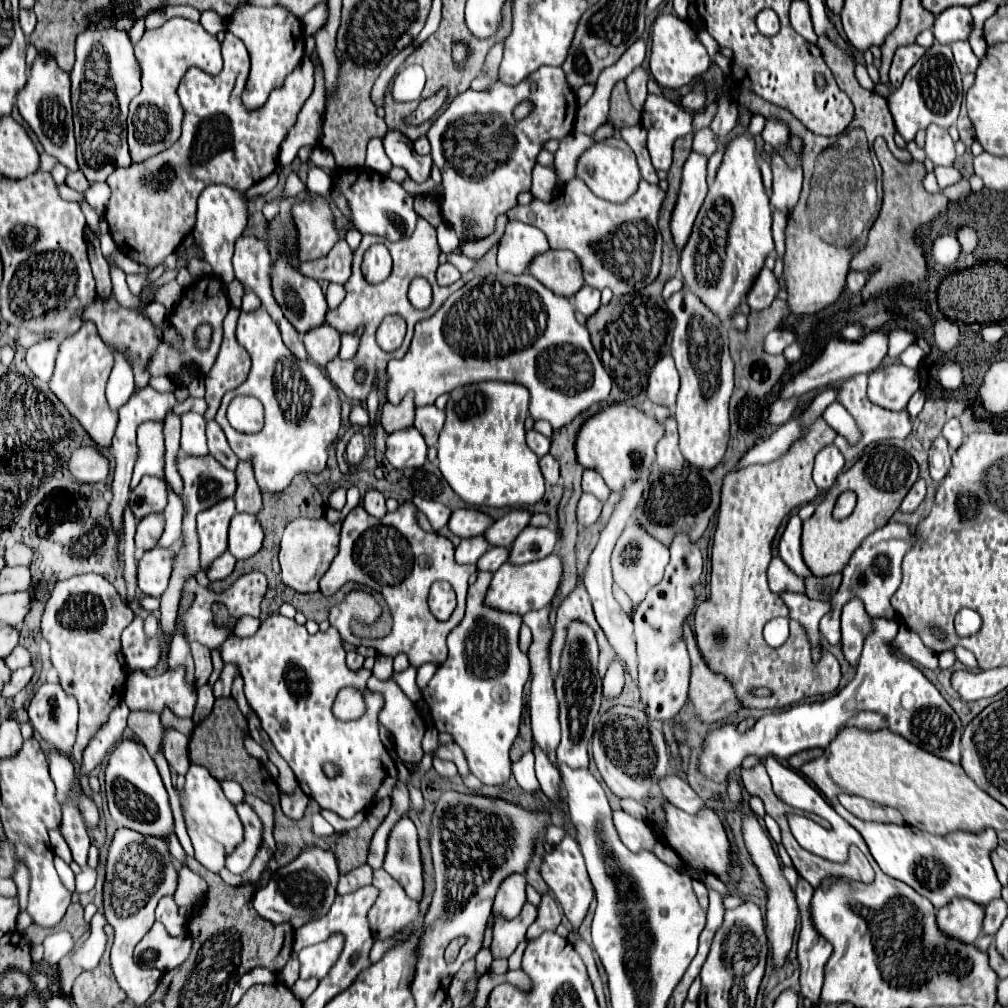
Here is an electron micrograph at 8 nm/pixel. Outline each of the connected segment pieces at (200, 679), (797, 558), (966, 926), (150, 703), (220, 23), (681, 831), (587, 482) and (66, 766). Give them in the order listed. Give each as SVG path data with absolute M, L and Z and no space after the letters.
M192 642L192 656L196 662L196 686L201 686L207 683L207 679L212 672L212 656L210 648Z
M798 514L790 516L782 536L780 536L780 558L792 568L792 572L804 578L812 575L808 567L804 564L802 556L800 556L800 532L802 532L802 520L798 518Z
M956 898L936 914L940 928L948 932L950 936L956 936L958 940L964 940L966 944L972 944L978 934L982 932L982 920L984 920L984 906Z
M184 668L166 670L162 676L150 678L140 670L128 680L124 700L130 710L162 712L168 706L180 718L192 718L196 706L196 688L184 684Z
M204 12L200 18L200 24L210 32L210 34L218 34L220 30L226 28L224 20L220 20L220 16L216 16L214 12Z
M664 804L664 814L666 814L666 822L664 826L652 824L652 830L656 834L656 838L660 840L660 834L664 838L664 842L674 848L680 846L692 860L696 860L696 866L702 872L710 872L714 876L718 876L720 880L728 880L730 872L732 872L732 846L730 846L730 838L728 838L728 830L724 826L722 816L718 814L718 810L714 808L702 808L696 814L686 814L684 810L676 808L674 804Z
M584 470L584 476L582 476L582 490L584 492L590 492L594 494L598 500L606 502L608 494L610 494L610 488L604 484L602 476L598 472L592 472L592 470Z
M58 752L48 754L48 762L50 762L50 776L56 784L56 796L62 802L76 780L76 768L72 766L70 756L64 756Z

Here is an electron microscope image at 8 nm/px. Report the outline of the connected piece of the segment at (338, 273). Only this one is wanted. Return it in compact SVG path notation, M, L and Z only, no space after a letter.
M340 240L340 244L336 244L336 248L332 248L332 252L324 260L302 262L298 266L298 272L318 282L328 280L336 284L346 284L352 274L352 250L346 240Z

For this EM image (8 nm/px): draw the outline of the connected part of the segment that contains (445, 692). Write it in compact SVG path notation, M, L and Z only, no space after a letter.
M480 572L480 574L478 574L478 580L470 586L470 590L468 590L468 604L466 604L466 614L464 614L460 626L456 626L456 628L450 632L450 636L448 636L448 658L446 658L444 664L438 666L438 670L436 670L436 674L432 676L432 680L428 682L428 686L422 688L422 696L424 696L424 702L428 704L430 716L432 716L432 720L434 720L434 726L438 728L438 732L448 732L448 734L454 738L454 742L462 748L462 752L464 752L464 756L466 756L466 760L468 760L470 772L472 772L482 784L486 784L486 786L500 786L500 784L504 784L504 782L510 778L510 758L508 758L508 752L510 752L510 746L512 746L512 742L516 740L518 730L520 730L520 720L522 720L522 712L524 712L524 698L522 698L522 696L524 696L524 684L526 684L528 672L530 672L530 662L528 662L528 656L526 656L524 652L520 652L520 648L518 648L518 630L520 630L520 626L522 626L522 618L520 618L520 616L504 616L504 612L492 612L492 608L484 608L484 602L482 602L482 600L484 600L484 592L488 590L490 580L492 580L492 574L490 574L490 572L484 572L484 574Z

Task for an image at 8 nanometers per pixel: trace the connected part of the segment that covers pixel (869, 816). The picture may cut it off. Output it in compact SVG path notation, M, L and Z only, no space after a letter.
M840 794L838 796L840 804L852 812L860 820L872 820L872 822L892 822L892 824L904 824L902 814L894 808L882 808L866 798L860 796L850 796L850 794Z

